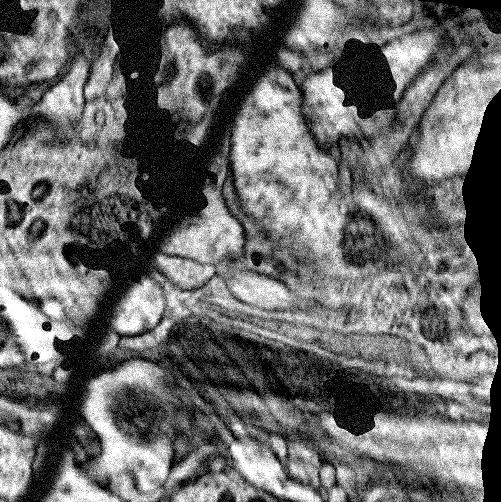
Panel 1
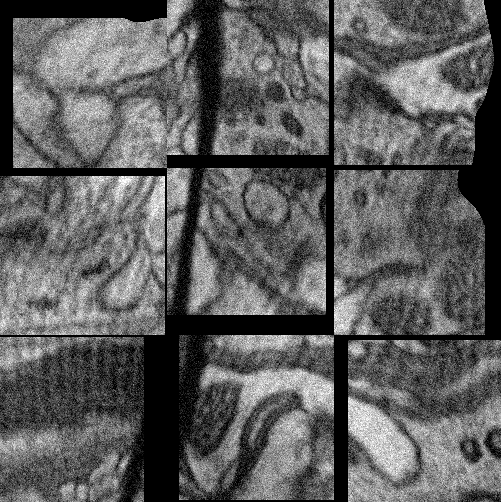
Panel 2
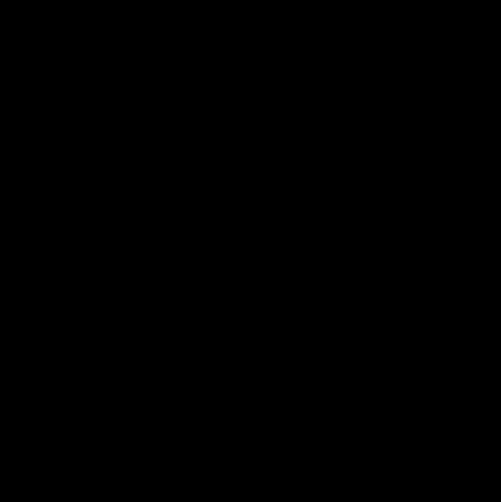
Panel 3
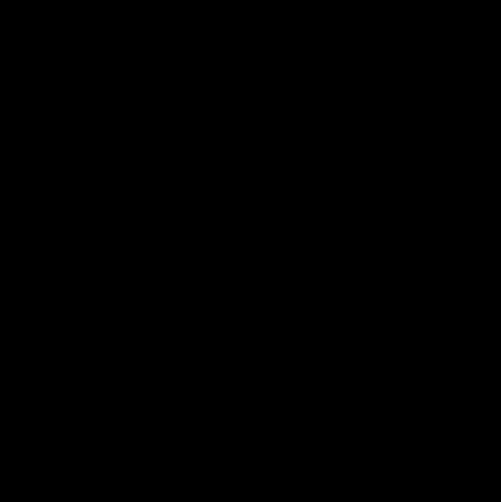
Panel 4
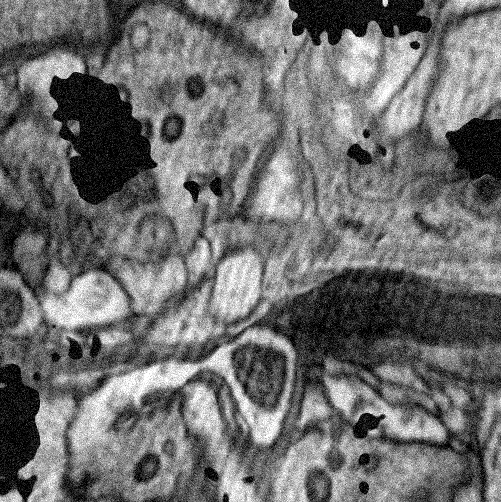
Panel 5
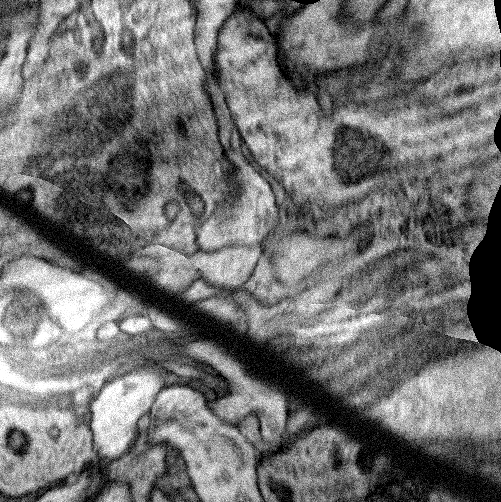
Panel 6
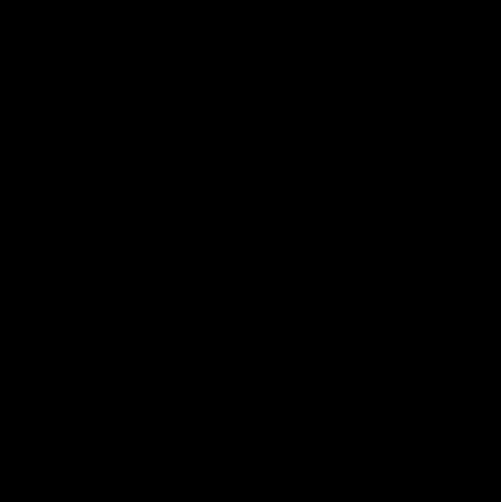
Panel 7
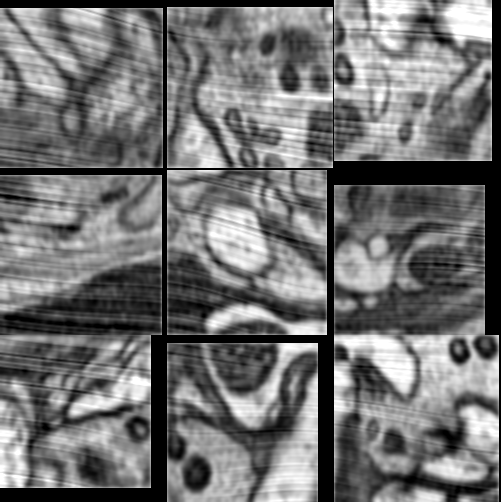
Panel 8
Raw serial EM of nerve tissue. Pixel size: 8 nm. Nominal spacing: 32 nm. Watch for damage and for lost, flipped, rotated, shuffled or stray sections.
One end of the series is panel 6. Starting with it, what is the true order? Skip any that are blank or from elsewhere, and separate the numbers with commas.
6, 1, 2, 8, 5

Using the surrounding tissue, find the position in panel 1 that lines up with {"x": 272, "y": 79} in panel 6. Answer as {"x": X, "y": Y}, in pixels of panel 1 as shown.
{"x": 295, "y": 130}

